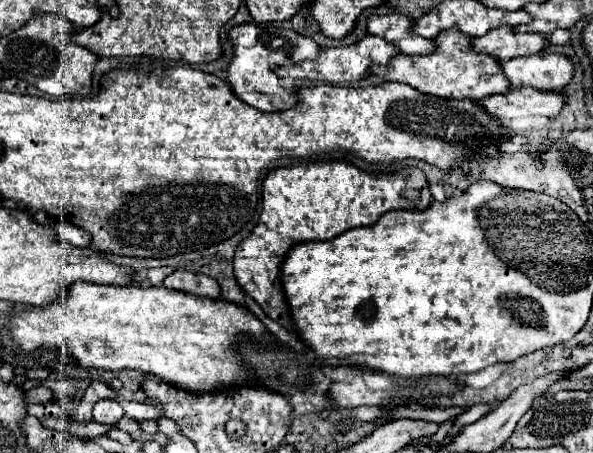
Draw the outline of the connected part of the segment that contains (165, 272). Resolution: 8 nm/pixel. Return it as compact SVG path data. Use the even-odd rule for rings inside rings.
M168 266L157 267L149 269L147 276L153 286L161 286L164 279L174 271L175 269Z

